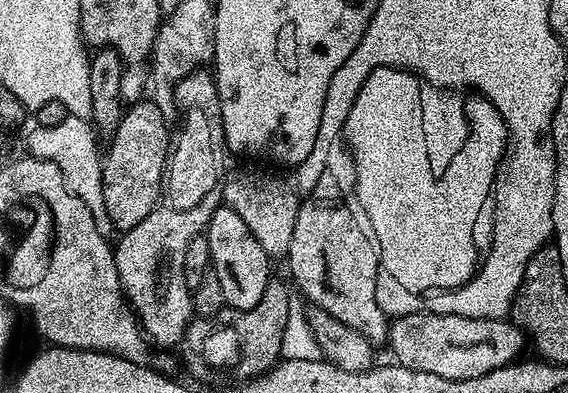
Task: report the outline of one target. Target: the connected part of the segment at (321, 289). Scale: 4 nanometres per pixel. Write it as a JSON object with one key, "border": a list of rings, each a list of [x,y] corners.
{"border":[[[325,170],[322,178],[318,178],[318,186],[300,200],[286,261],[305,301],[313,300],[323,315],[338,318],[350,330],[358,330],[372,345],[384,346],[388,343],[390,316],[376,301],[376,279],[382,276],[380,253],[373,237],[363,223],[356,221],[357,213],[353,212],[344,201],[335,174]]]}

